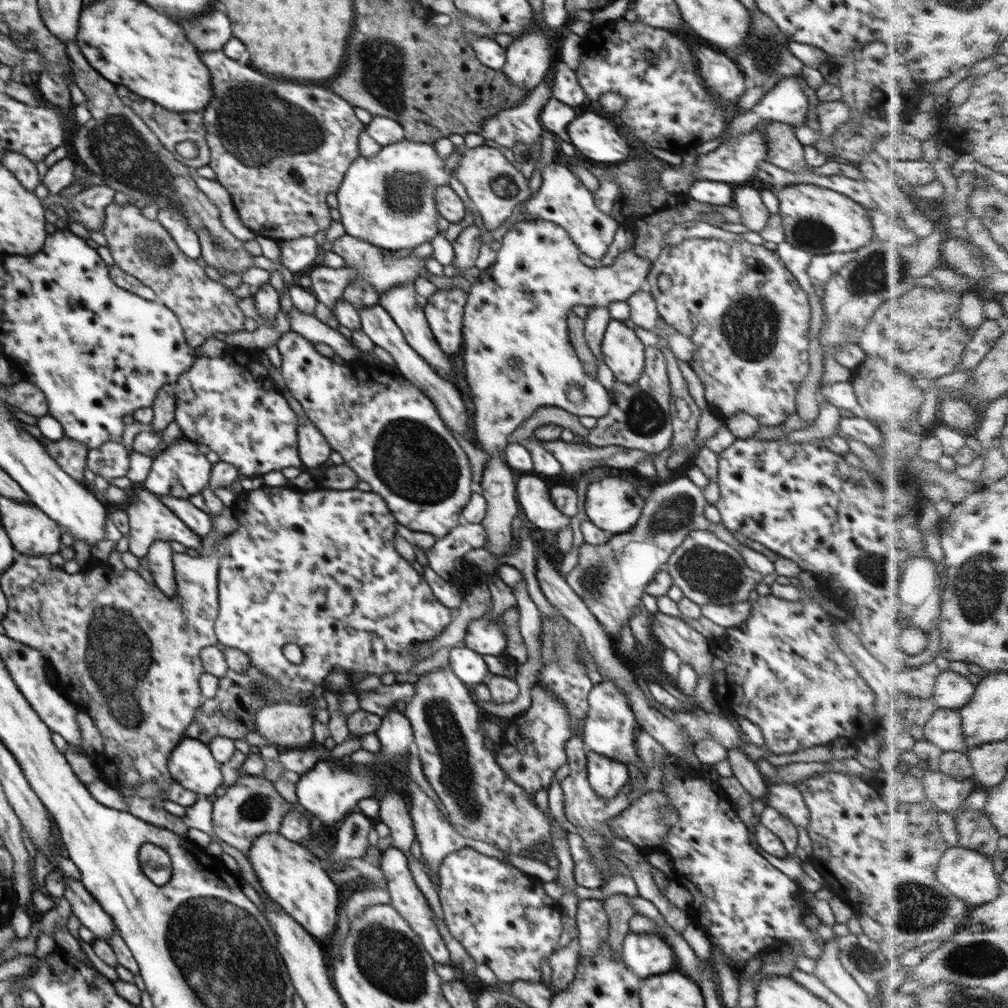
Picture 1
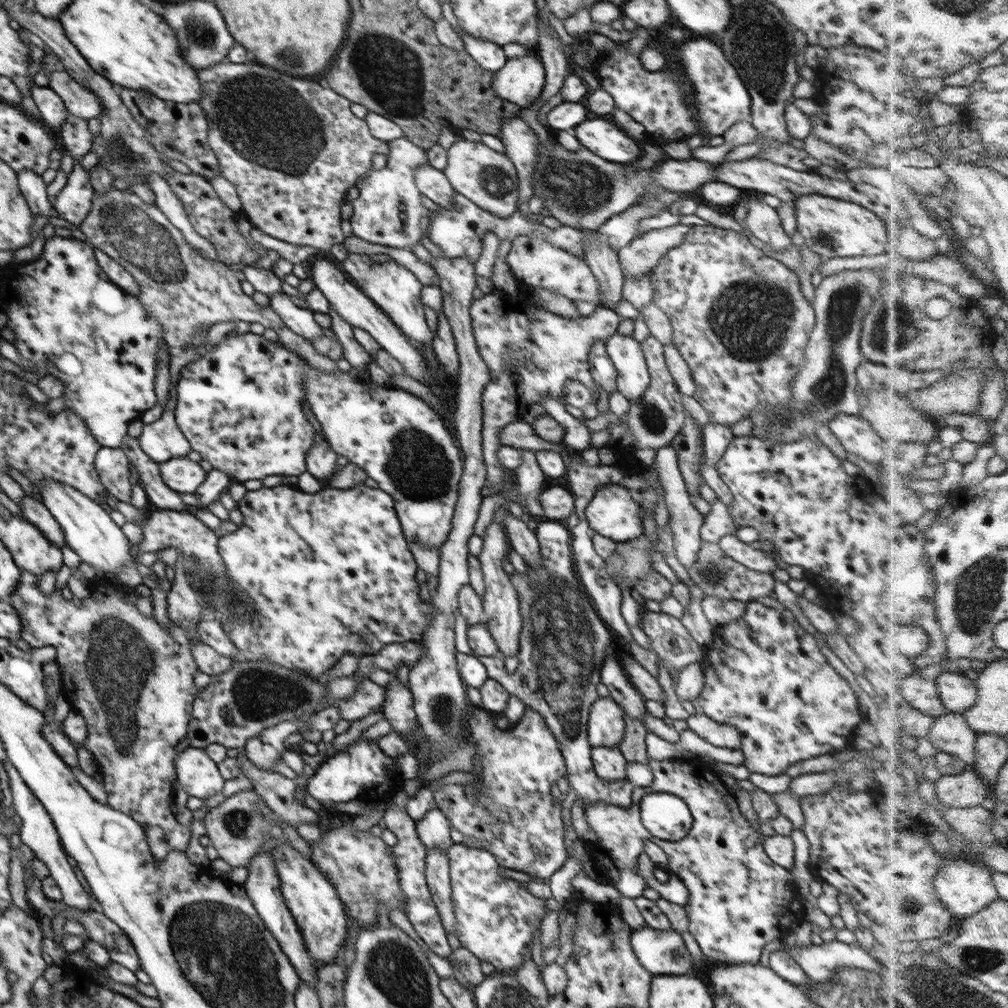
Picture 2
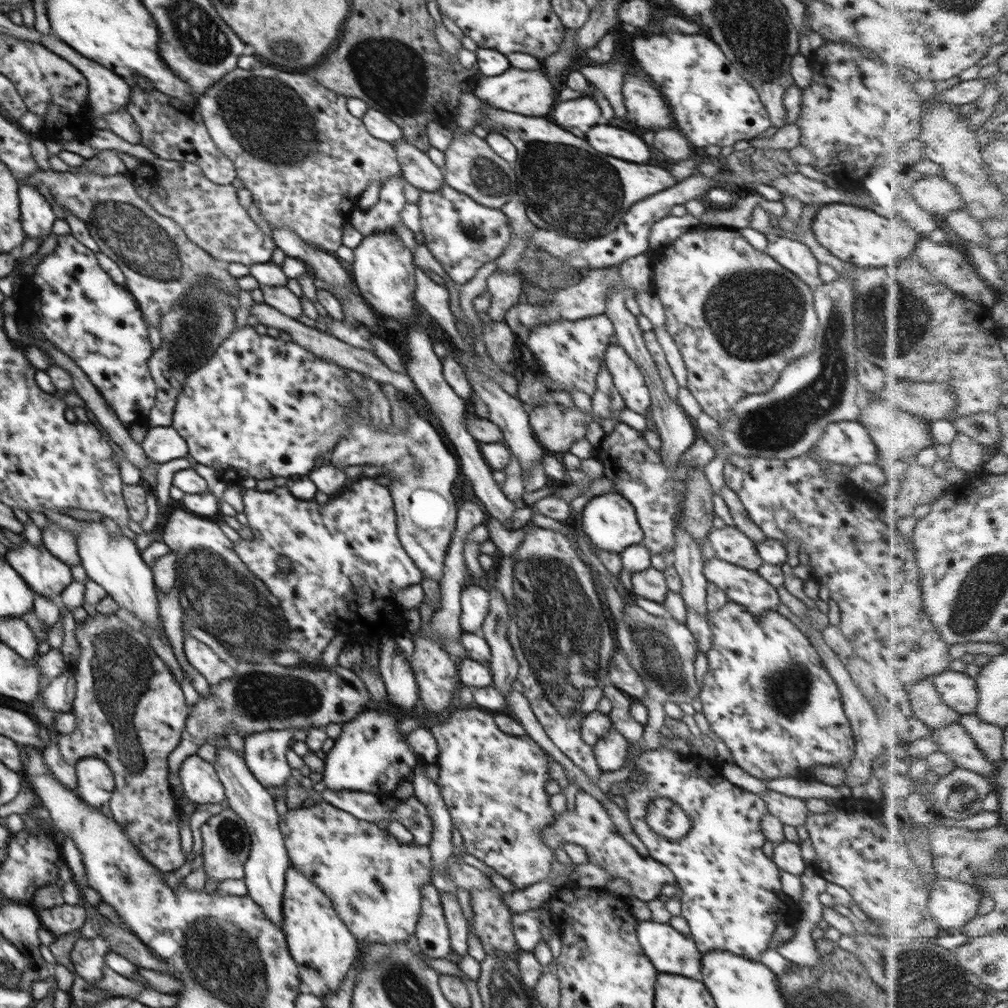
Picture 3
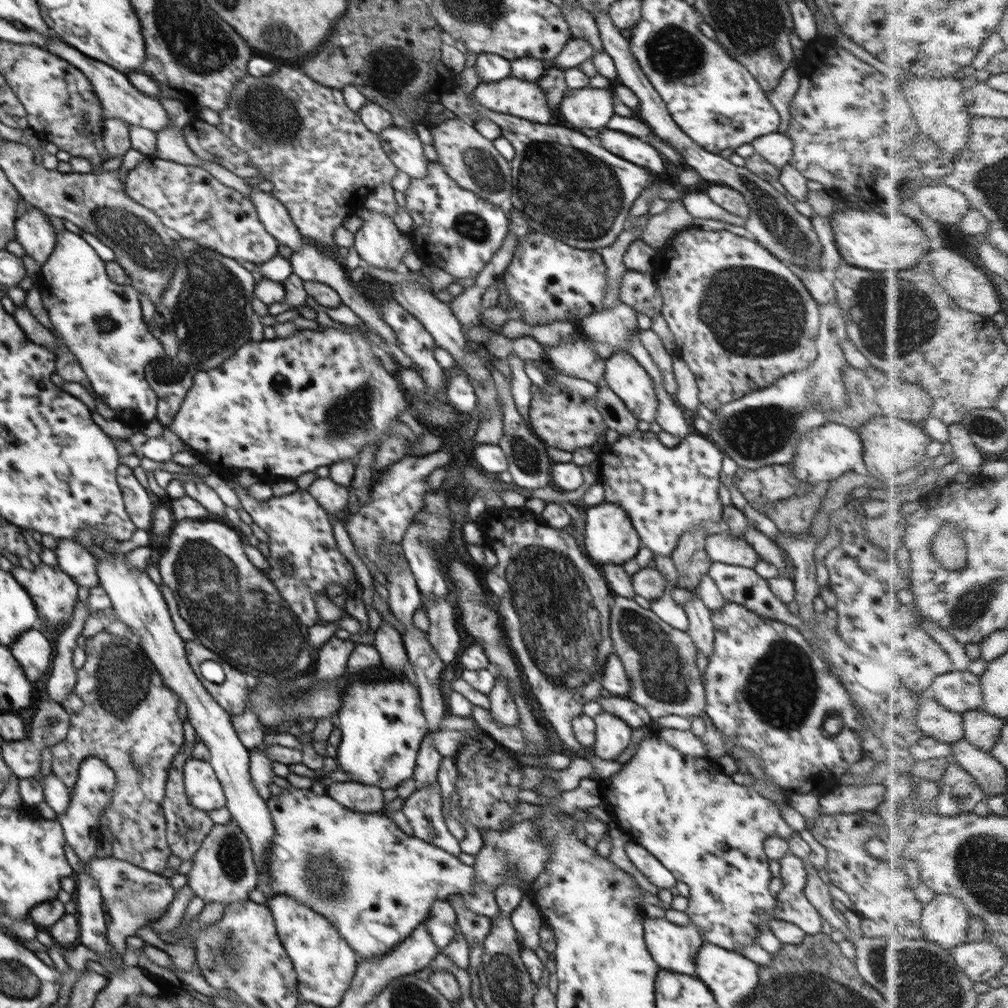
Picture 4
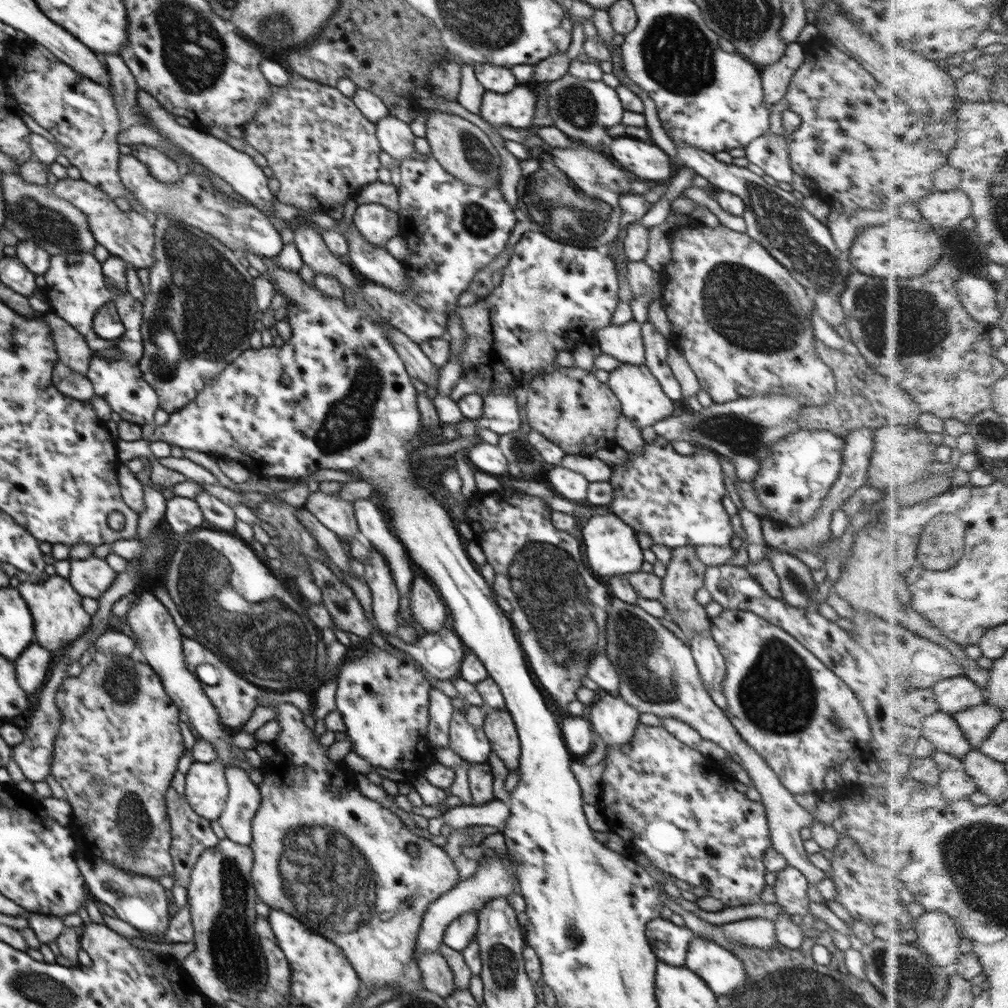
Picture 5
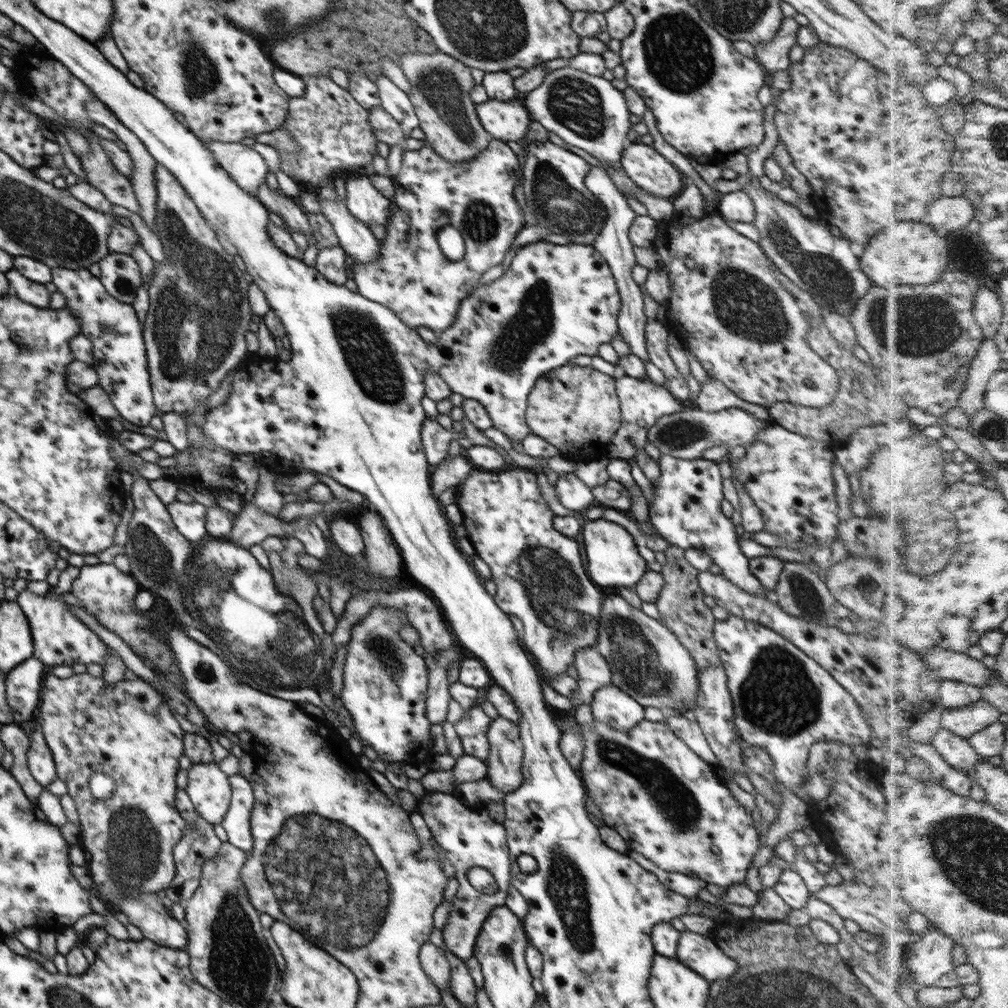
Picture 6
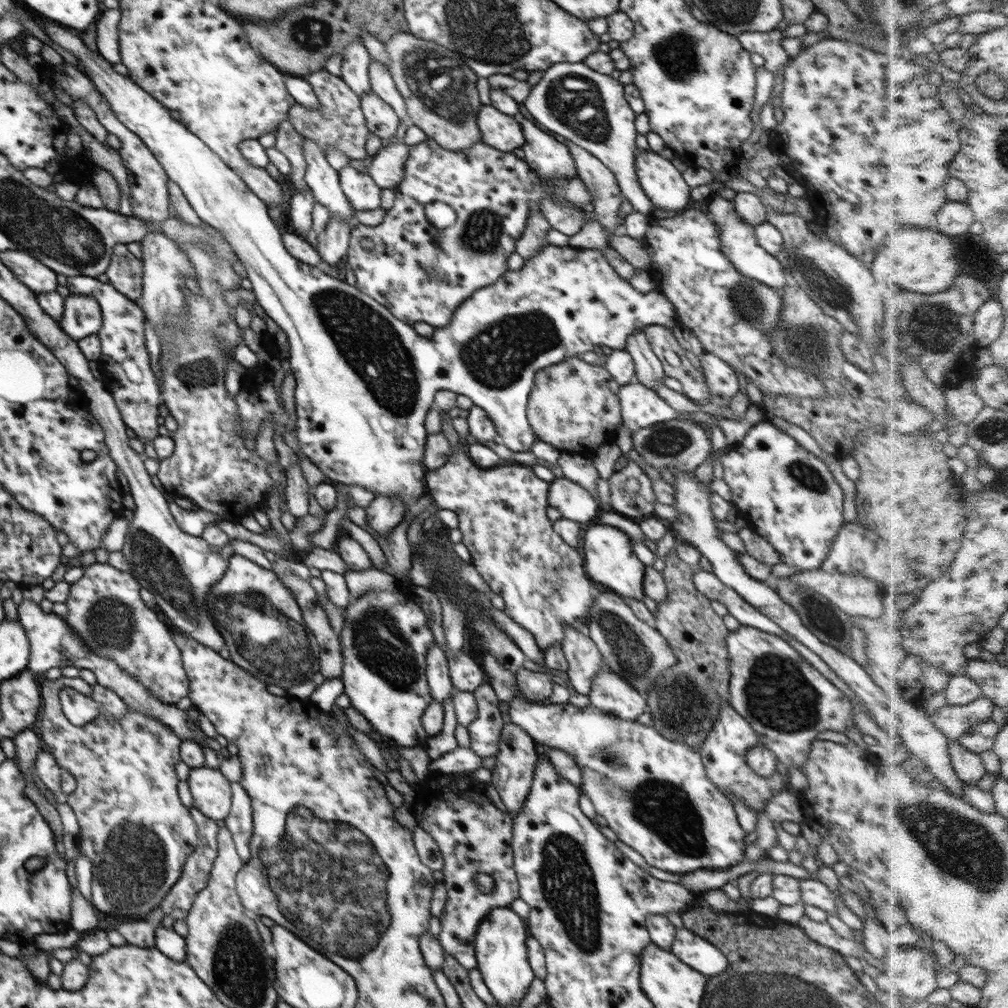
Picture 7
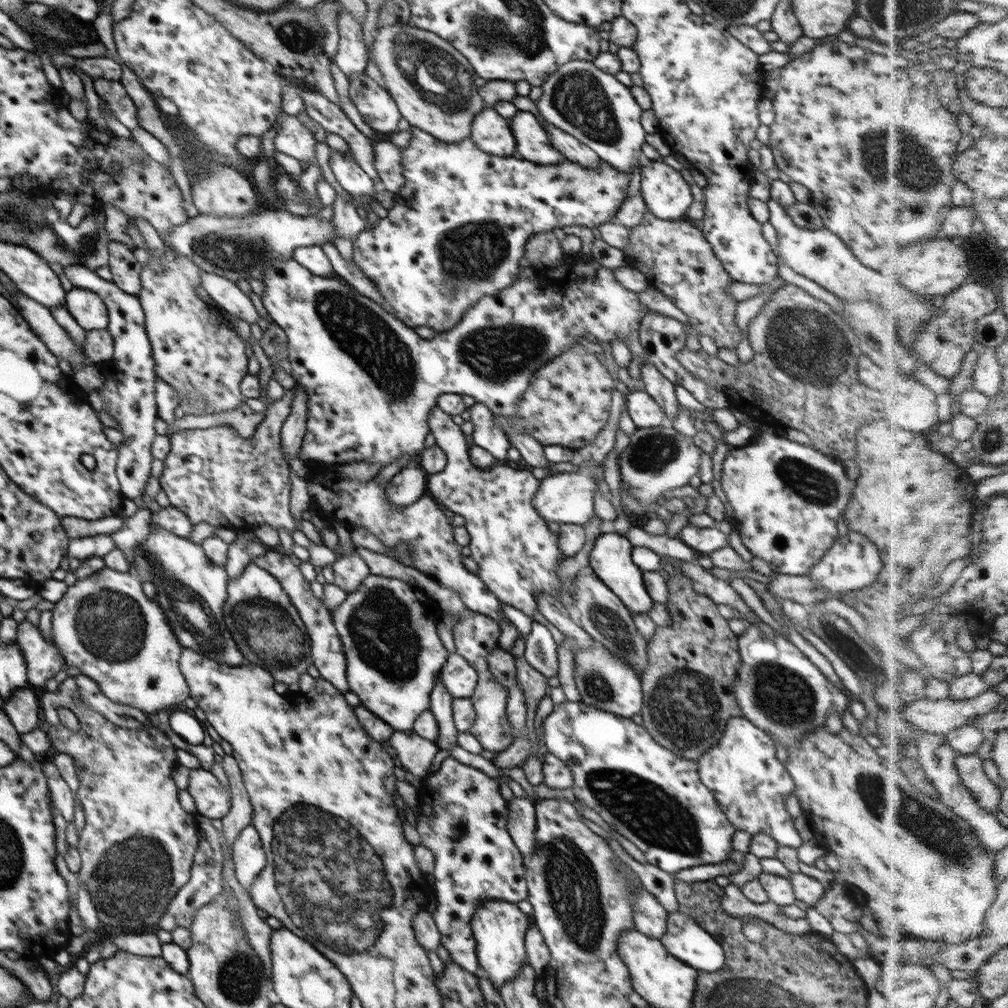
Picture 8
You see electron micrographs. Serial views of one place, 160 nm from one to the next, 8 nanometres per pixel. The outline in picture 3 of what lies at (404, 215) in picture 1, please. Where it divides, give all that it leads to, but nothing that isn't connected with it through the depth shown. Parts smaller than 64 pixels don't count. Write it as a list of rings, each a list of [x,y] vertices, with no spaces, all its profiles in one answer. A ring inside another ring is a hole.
[[[402,174],[389,178],[381,185],[379,200],[368,210],[358,208],[350,214],[351,225],[365,237],[372,233],[386,231],[396,234],[396,226],[402,223],[400,211],[406,198],[404,197]]]

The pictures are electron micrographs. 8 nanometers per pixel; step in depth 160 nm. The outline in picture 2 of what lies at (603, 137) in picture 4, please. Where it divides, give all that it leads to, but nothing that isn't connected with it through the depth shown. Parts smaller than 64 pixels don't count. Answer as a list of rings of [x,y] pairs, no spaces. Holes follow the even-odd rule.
[[[586,120],[576,128],[576,138],[590,152],[608,162],[630,163],[642,156],[638,142],[628,138],[620,128],[606,120]]]

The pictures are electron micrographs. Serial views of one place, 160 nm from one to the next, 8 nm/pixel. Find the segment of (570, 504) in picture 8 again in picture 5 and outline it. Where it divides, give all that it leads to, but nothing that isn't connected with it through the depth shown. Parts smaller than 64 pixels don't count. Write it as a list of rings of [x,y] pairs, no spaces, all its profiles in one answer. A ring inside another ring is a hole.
[[[557,466],[545,473],[544,480],[556,495],[575,502],[586,499],[590,486],[582,474]]]

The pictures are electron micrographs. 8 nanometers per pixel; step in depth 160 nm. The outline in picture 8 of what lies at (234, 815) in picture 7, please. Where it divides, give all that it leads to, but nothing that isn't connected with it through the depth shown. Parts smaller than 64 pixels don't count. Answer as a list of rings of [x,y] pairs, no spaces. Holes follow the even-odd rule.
[[[250,824],[240,831],[232,843],[235,875],[239,883],[250,894],[255,878],[261,874],[267,864],[258,831]]]

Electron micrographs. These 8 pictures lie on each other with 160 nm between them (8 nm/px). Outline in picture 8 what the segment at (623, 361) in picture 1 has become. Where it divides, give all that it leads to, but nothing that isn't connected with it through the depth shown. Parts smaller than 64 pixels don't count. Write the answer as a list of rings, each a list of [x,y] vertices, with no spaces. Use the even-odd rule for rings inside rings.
[[[644,389],[627,391],[625,406],[638,429],[654,428],[666,423],[662,407]]]

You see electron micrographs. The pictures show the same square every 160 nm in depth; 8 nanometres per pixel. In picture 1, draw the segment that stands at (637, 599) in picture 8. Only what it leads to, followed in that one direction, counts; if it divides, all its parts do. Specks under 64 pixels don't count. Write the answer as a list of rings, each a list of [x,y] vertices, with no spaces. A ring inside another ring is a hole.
[[[607,477],[600,482],[591,482],[586,490],[585,510],[590,521],[610,534],[630,533],[640,519],[645,500],[638,489],[620,477]]]

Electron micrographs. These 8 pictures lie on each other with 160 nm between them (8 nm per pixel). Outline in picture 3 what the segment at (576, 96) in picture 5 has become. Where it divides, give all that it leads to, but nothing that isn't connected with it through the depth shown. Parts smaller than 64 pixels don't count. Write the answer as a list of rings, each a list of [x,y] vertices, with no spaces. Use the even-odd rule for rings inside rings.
[[[578,98],[560,102],[553,111],[554,124],[562,128],[576,126],[582,132],[588,132],[594,124],[598,124],[602,112],[594,98]]]

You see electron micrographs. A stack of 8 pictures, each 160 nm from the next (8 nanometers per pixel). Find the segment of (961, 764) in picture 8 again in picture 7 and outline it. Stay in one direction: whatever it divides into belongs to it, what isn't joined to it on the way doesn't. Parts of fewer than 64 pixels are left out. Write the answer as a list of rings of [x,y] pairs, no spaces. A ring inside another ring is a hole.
[[[960,739],[950,740],[953,763],[961,779],[970,786],[979,786],[981,780],[989,774],[981,754],[964,747]]]

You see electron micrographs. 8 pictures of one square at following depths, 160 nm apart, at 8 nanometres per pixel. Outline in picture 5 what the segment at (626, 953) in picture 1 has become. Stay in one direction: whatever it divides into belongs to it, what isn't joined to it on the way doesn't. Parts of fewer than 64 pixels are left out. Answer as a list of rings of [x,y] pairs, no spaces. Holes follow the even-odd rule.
[[[662,917],[651,920],[645,928],[647,940],[657,960],[674,967],[685,967],[688,946],[692,940],[702,938],[712,941],[710,935],[698,935]]]

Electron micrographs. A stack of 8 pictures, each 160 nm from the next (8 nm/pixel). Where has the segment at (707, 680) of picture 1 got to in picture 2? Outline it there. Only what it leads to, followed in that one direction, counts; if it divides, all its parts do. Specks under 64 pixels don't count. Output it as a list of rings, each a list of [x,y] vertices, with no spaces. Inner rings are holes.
[[[644,611],[640,627],[650,640],[650,650],[658,654],[659,663],[668,668],[669,674],[679,671],[699,660],[708,660],[708,651],[698,644],[679,618],[652,611]]]

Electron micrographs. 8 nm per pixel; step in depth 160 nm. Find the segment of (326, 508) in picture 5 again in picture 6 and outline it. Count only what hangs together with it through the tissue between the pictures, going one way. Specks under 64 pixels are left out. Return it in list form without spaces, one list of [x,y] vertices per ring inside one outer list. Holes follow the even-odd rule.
[[[331,516],[328,522],[334,542],[344,554],[364,554],[365,544],[359,526],[344,516]]]

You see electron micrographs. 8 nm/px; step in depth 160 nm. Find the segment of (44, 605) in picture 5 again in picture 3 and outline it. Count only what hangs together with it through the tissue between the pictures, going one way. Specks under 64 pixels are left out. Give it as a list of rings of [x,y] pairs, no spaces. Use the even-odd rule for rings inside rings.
[[[26,541],[24,547],[20,547],[12,543],[14,548],[9,549],[6,553],[5,560],[18,574],[23,578],[23,581],[28,584],[38,595],[58,602],[62,592],[70,583],[72,583],[72,573],[70,566],[58,560],[52,553],[44,546],[32,546]]]

